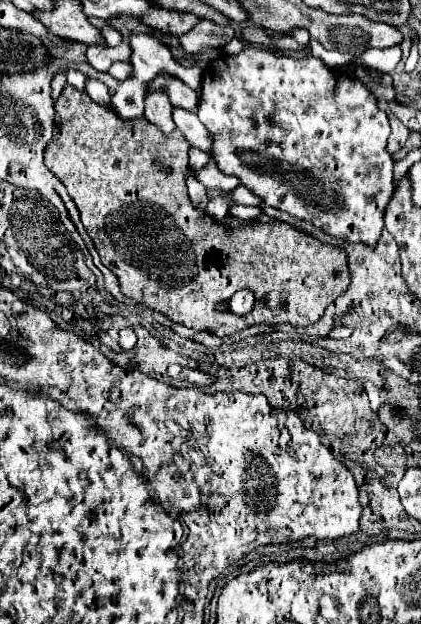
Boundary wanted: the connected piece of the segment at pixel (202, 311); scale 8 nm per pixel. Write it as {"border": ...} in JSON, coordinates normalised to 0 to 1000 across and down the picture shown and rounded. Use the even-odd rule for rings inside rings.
{"border":[[[154,136],[145,146],[131,162],[131,181],[140,188],[135,223],[121,223],[107,236],[107,264],[159,300],[245,425],[278,441],[287,466],[302,476],[382,498],[411,518],[487,527],[530,540],[610,518],[691,518],[701,524],[729,524],[829,460],[834,444],[815,396],[772,393],[682,357],[596,357],[572,367],[539,367],[482,335],[468,335],[449,319],[439,290],[444,274],[454,271],[454,232],[425,207],[406,216],[387,216],[344,188],[292,191],[173,136]],[[572,463],[591,463],[606,473],[606,489],[591,502],[558,505],[511,498],[511,486],[544,479]]]}

